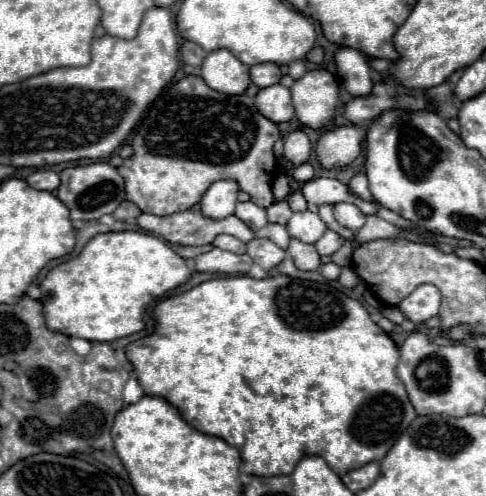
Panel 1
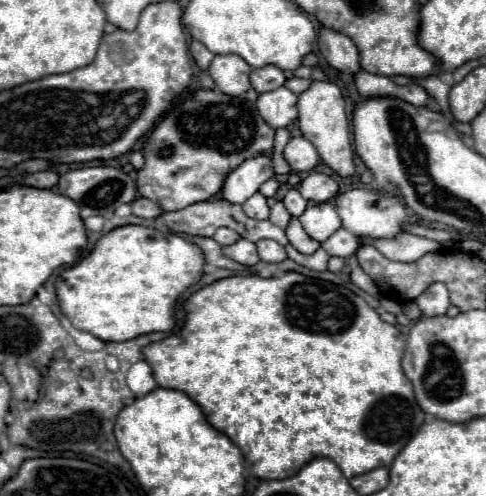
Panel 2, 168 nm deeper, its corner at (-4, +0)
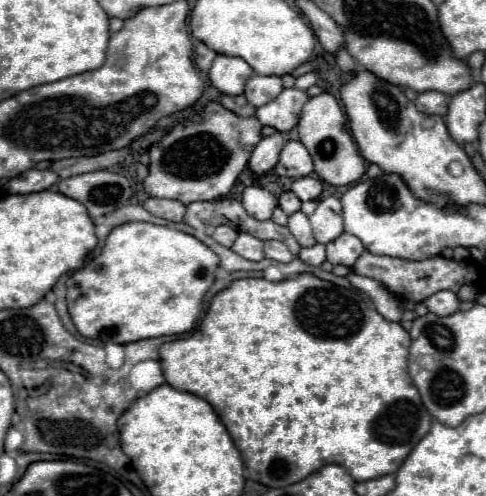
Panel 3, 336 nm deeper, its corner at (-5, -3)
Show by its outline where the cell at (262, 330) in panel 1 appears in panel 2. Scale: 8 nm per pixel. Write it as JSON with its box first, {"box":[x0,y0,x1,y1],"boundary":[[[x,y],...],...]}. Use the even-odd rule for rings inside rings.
{"box":[143,273,425,479],"boundary":[[[285,273],[281,277],[263,279],[259,275],[247,275],[247,277],[227,277],[219,279],[199,291],[195,291],[185,303],[185,323],[179,329],[179,333],[149,343],[143,347],[145,361],[153,369],[153,377],[159,387],[165,389],[177,389],[181,393],[189,393],[197,405],[201,405],[207,421],[221,433],[225,433],[245,455],[245,469],[259,479],[285,479],[293,477],[305,463],[309,463],[315,457],[327,457],[337,463],[337,467],[343,471],[347,479],[367,473],[375,467],[389,467],[397,453],[407,445],[407,441],[413,437],[413,433],[423,425],[425,413],[415,401],[413,389],[409,395],[409,379],[405,377],[401,369],[401,357],[405,351],[405,339],[399,333],[395,325],[389,325],[381,321],[377,311],[365,303],[363,297],[355,295],[351,289],[311,279],[301,273]]]}

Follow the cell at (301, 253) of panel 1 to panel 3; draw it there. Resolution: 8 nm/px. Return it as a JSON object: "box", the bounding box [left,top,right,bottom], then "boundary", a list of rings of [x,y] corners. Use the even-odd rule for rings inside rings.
{"box":[288,212,316,246],"boundary":[[[294,212],[288,218],[288,230],[298,240],[300,246],[314,246],[316,244],[312,228],[310,228],[310,222],[308,222],[308,216],[304,212]]]}

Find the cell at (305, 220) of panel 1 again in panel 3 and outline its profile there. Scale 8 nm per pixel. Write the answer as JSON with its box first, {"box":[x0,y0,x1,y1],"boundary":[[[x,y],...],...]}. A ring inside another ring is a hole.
{"box":[310,196,344,244],"boundary":[[[336,196],[324,198],[318,202],[318,208],[310,216],[310,224],[314,230],[314,238],[320,244],[328,244],[344,232],[342,222],[342,204]]]}

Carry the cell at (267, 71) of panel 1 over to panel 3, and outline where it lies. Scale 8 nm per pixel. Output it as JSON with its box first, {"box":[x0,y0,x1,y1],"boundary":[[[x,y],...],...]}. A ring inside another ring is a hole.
{"box":[244,74,282,108],"boundary":[[[254,74],[246,82],[244,96],[252,106],[258,108],[258,106],[274,100],[278,96],[278,92],[282,92],[282,78],[280,76],[258,76],[258,74]]]}

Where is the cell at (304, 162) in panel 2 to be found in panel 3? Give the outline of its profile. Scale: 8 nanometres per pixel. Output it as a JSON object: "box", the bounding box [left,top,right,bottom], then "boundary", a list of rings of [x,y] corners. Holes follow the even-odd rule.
{"box":[274,142,312,178],"boundary":[[[288,142],[278,158],[278,164],[274,166],[278,176],[290,176],[290,178],[302,178],[312,174],[312,158],[302,142]]]}

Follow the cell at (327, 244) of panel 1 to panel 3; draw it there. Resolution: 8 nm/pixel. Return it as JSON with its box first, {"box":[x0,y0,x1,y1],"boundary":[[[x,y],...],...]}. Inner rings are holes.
{"box":[326,232,364,268],"boundary":[[[348,232],[340,234],[336,240],[332,240],[332,242],[326,244],[326,258],[328,258],[334,266],[336,266],[336,264],[344,264],[344,266],[352,268],[354,262],[358,260],[358,256],[360,256],[362,252],[364,252],[362,242],[360,242],[356,236],[348,234]]]}

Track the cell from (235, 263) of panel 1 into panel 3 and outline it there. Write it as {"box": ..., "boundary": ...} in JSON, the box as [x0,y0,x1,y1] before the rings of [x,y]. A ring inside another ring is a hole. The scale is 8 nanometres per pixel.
{"box":[232,232,264,260],"boundary":[[[240,232],[236,242],[232,244],[232,250],[248,260],[262,260],[264,258],[264,242],[256,236],[250,236],[248,232]]]}

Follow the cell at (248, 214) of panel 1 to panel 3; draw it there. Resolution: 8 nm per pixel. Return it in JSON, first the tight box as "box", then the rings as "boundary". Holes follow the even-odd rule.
{"box":[242,186,276,220],"boundary":[[[246,186],[242,192],[242,206],[256,220],[268,220],[276,208],[276,198],[262,186]]]}

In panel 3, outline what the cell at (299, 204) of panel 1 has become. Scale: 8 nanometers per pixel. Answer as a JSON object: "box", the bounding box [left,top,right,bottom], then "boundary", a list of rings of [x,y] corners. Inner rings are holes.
{"box":[278,192,300,216],"boundary":[[[282,192],[278,206],[284,210],[286,216],[290,216],[290,214],[300,210],[300,200],[298,200],[298,196],[294,196],[294,192]]]}

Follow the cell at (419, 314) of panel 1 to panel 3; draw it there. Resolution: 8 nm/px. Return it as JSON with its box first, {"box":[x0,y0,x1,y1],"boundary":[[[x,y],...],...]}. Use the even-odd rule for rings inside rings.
{"box":[424,290,460,316],"boundary":[[[442,290],[442,292],[432,294],[424,304],[436,316],[450,316],[450,314],[458,312],[458,308],[460,308],[458,296],[454,292],[450,292],[450,290]]]}

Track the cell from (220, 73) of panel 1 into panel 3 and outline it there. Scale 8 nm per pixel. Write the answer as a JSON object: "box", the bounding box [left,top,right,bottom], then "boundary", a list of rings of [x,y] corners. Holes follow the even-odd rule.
{"box":[208,54,254,96],"boundary":[[[218,54],[208,72],[210,82],[228,96],[238,96],[244,92],[246,80],[254,74],[254,70],[242,58]]]}

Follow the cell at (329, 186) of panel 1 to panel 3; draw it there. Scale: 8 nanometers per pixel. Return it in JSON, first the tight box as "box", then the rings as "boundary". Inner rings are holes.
{"box":[292,176,322,200],"boundary":[[[304,176],[292,184],[292,192],[302,200],[318,200],[322,194],[322,182],[318,176]]]}

